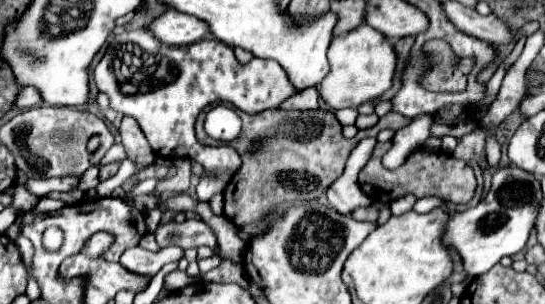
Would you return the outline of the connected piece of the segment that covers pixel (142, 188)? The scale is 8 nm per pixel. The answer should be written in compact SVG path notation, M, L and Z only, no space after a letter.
M146 179L139 184L136 185L136 187L133 189L131 193L126 194L129 198L132 198L135 195L141 195L141 194L150 194L154 192L155 187L158 183L158 179Z

